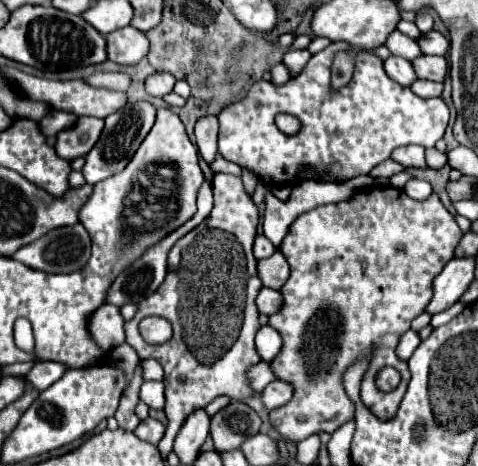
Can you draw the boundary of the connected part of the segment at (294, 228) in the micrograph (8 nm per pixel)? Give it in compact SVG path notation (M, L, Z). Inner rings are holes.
M376 187L374 191L356 193L350 201L322 205L294 219L280 245L280 253L290 263L290 279L280 289L284 305L270 317L270 325L284 339L280 355L272 361L272 371L278 379L294 385L292 401L270 413L270 423L282 437L298 443L320 431L334 433L340 425L348 423L354 417L354 403L344 393L342 373L366 353L374 353L374 357L362 379L362 403L378 419L392 419L396 415L410 381L408 363L396 359L396 345L402 333L410 329L412 319L418 317L428 305L428 299L432 299L432 279L454 257L460 239L462 231L454 215L448 213L436 193L424 201L416 201L396 187ZM386 365L392 365L402 375L400 385L392 393L378 391L374 383L374 373Z

